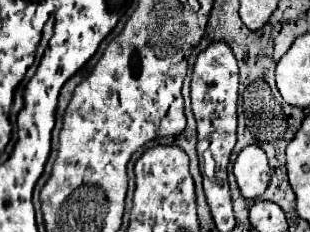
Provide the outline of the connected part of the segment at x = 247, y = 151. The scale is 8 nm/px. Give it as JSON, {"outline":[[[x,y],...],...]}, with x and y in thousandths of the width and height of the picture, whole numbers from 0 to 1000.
{"outline":[[[829,625],[790,634],[765,668],[752,746],[758,746],[765,797],[777,815],[777,841],[790,858],[842,849],[868,797],[868,754],[874,754],[855,651]]]}

